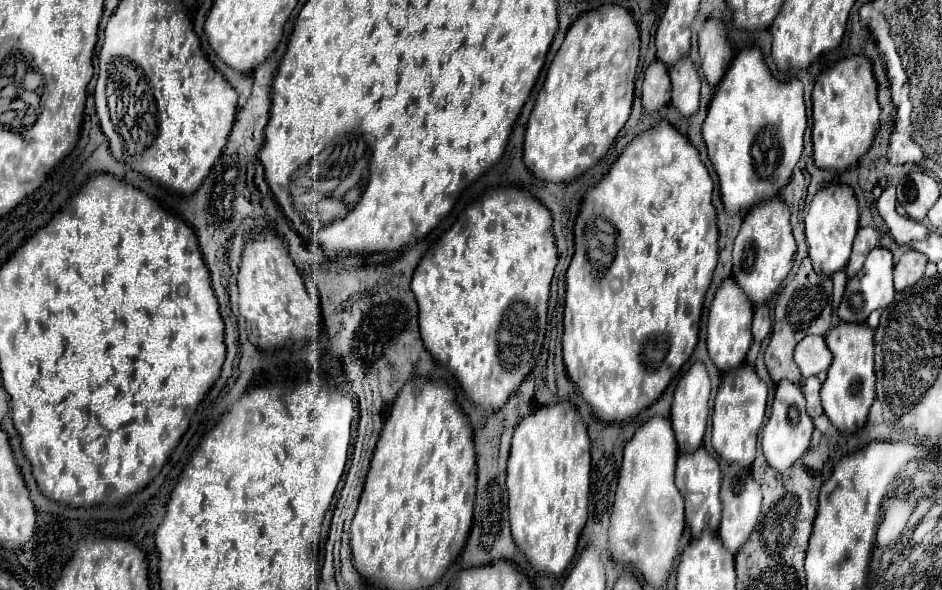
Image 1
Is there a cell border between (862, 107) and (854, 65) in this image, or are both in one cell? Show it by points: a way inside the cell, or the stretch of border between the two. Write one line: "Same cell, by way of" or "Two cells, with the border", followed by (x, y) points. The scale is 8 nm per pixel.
Same cell, by way of (852, 74)

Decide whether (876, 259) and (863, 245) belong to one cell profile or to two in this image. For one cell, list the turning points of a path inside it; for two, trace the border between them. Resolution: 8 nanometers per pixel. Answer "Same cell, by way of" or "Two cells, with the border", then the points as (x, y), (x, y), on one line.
Two cells, with the border (848, 277), (853, 277), (859, 272), (867, 259), (867, 254), (880, 245)

